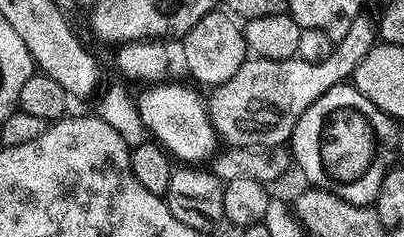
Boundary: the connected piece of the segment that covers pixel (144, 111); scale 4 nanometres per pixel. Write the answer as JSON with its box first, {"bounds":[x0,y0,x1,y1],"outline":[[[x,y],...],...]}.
{"bounds":[136,81,220,165],"outline":[[[158,81],[153,85],[146,85],[142,88],[143,91],[136,95],[136,104],[138,113],[142,118],[142,126],[147,132],[150,131],[155,140],[161,143],[166,148],[167,152],[179,164],[182,165],[202,165],[207,161],[215,158],[216,152],[220,147],[220,138],[218,132],[214,130],[214,125],[210,120],[210,112],[208,110],[208,103],[205,98],[202,99],[193,91],[193,86],[185,87],[182,83],[170,83],[171,81]]]}

